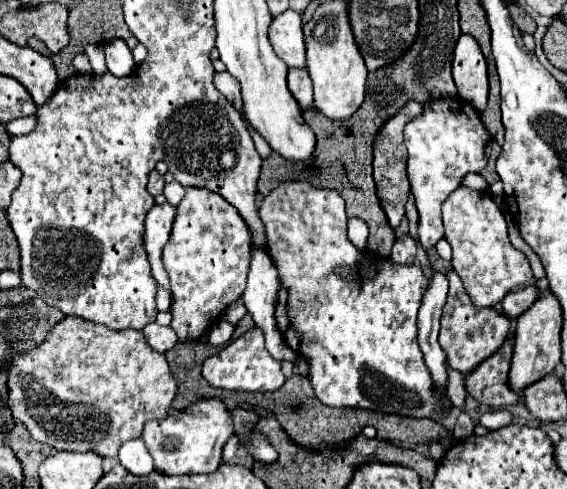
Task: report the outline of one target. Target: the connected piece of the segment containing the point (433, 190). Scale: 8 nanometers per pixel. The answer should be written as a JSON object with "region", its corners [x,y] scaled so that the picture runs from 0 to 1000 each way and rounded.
{"region":[[[772,198],[755,202],[744,215],[744,235],[727,243],[716,256],[713,288],[720,301],[716,350],[723,366],[723,395],[734,407],[737,427],[737,493],[748,513],[769,505],[769,497],[783,485],[776,419],[780,411],[811,382],[815,366],[832,350],[850,350],[864,321],[868,276],[850,252],[847,231],[811,198]]]}

